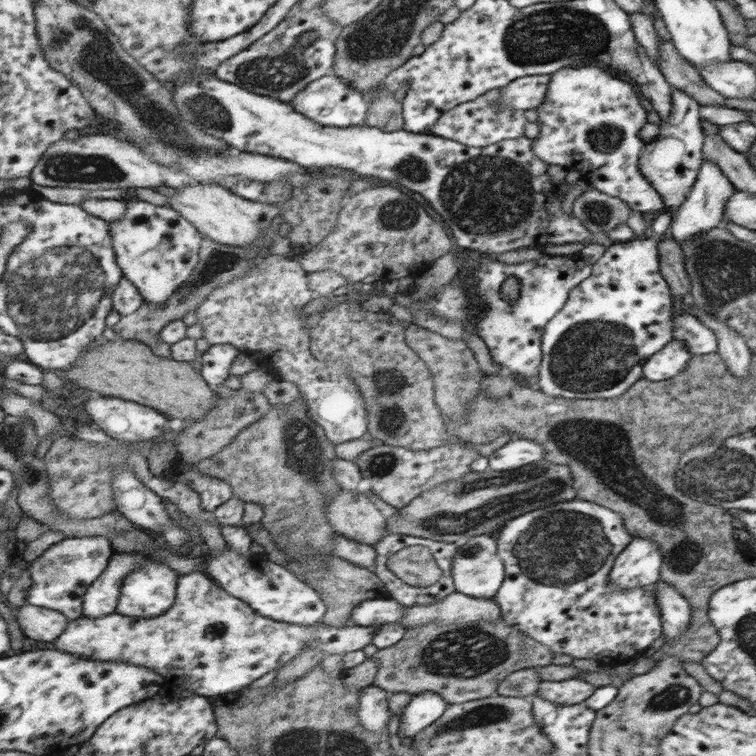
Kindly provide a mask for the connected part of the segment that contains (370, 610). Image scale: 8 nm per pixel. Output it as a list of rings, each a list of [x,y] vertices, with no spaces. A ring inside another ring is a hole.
[[[392,597],[386,599],[376,598],[360,602],[351,613],[351,624],[361,627],[376,627],[384,623],[400,622],[407,615],[405,608]]]

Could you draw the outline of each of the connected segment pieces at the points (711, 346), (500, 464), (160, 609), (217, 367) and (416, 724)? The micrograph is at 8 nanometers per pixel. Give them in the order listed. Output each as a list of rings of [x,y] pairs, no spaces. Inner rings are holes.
[[[678,311],[674,314],[674,323],[674,338],[682,339],[690,353],[704,355],[719,351],[716,333],[695,316]]]
[[[533,440],[508,441],[504,446],[487,456],[490,469],[501,472],[514,470],[546,458],[543,444]]]
[[[150,559],[144,567],[132,572],[124,583],[119,613],[136,618],[163,616],[177,604],[181,577],[182,575],[178,574],[174,568],[170,568],[168,564]]]
[[[230,344],[218,345],[212,351],[206,352],[202,357],[204,378],[211,384],[226,384],[232,376],[232,366],[238,358],[238,350]]]
[[[436,692],[413,695],[400,717],[402,724],[398,727],[399,738],[411,738],[430,726],[443,715],[447,705],[444,698]]]

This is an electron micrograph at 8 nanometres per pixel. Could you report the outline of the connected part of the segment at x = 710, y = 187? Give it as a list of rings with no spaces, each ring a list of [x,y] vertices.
[[[703,159],[703,166],[700,167],[699,176],[690,194],[677,208],[676,215],[672,219],[668,236],[676,241],[684,241],[684,239],[692,239],[694,235],[719,227],[719,224],[723,222],[723,211],[728,202],[728,196],[732,196],[734,192],[736,192],[735,185],[724,175],[719,164],[710,159]]]

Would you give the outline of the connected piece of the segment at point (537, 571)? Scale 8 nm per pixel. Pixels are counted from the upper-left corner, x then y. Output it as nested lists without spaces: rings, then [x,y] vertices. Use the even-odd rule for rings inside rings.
[[[577,498],[566,502],[558,502],[513,518],[506,522],[505,526],[498,530],[495,535],[498,538],[499,555],[506,564],[506,578],[503,580],[498,594],[494,596],[494,602],[502,610],[502,618],[509,625],[523,632],[524,635],[528,635],[528,637],[550,647],[550,651],[554,651],[556,654],[569,654],[573,658],[595,659],[604,666],[616,665],[625,658],[638,658],[642,656],[642,652],[660,634],[663,634],[662,613],[656,597],[656,587],[654,585],[646,585],[624,589],[616,583],[612,583],[610,574],[614,570],[615,560],[631,545],[631,541],[634,538],[631,536],[629,527],[624,523],[623,518],[614,510],[608,509],[606,505],[598,505],[594,501],[582,501]]]

